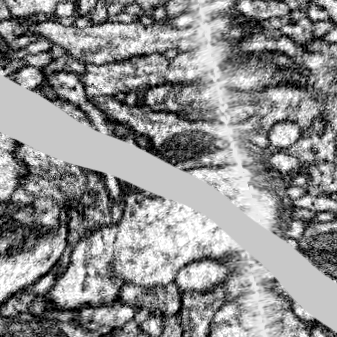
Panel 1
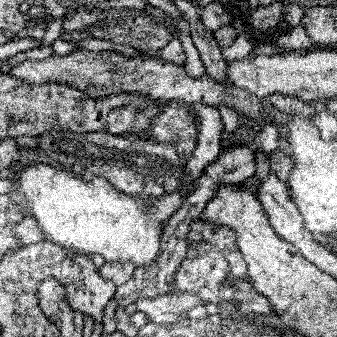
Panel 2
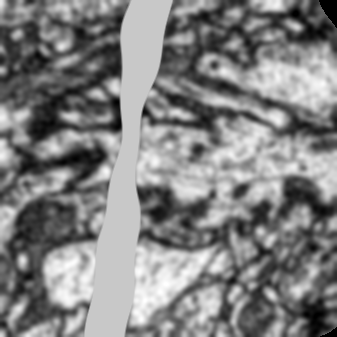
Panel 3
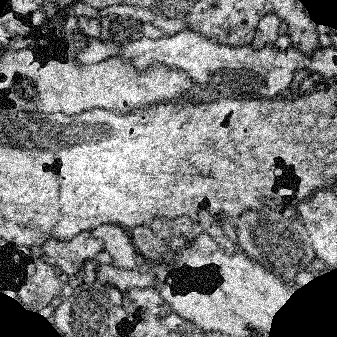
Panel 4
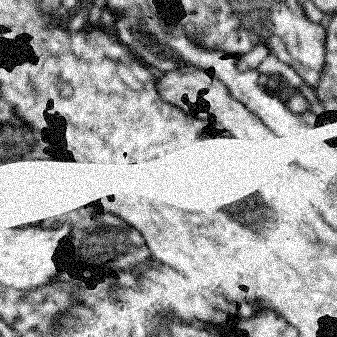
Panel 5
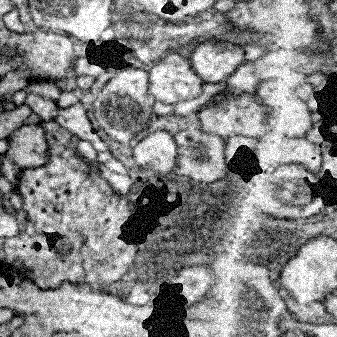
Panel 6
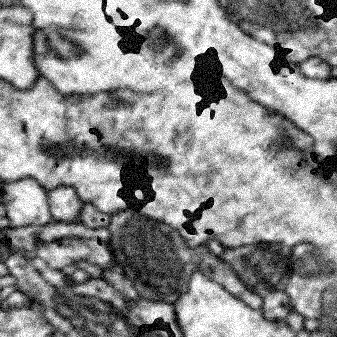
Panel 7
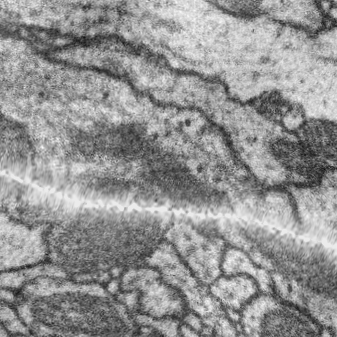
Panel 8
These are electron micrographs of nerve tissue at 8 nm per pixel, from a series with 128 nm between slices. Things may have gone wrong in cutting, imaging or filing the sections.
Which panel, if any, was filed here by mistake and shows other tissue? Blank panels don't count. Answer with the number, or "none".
6

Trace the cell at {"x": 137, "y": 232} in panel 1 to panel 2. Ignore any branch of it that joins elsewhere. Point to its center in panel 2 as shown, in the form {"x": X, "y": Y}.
{"x": 96, "y": 217}

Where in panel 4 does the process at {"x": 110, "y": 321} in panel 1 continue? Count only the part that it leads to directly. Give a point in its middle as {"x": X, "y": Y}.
{"x": 121, "y": 279}

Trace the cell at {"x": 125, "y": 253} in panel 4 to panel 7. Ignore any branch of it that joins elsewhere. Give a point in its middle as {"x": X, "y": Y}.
{"x": 64, "y": 205}

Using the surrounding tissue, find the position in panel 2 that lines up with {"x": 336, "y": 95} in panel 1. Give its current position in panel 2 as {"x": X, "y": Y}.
{"x": 14, "y": 80}

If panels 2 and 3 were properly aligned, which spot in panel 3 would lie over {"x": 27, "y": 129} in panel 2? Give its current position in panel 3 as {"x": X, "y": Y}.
{"x": 25, "y": 225}

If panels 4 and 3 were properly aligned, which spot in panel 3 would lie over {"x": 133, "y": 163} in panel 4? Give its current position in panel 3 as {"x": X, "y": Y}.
{"x": 228, "y": 167}

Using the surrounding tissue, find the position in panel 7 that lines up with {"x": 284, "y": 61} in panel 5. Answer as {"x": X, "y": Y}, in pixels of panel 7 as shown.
{"x": 180, "y": 10}

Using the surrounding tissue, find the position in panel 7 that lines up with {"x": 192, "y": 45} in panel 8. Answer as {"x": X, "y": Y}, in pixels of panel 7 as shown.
{"x": 253, "y": 79}

